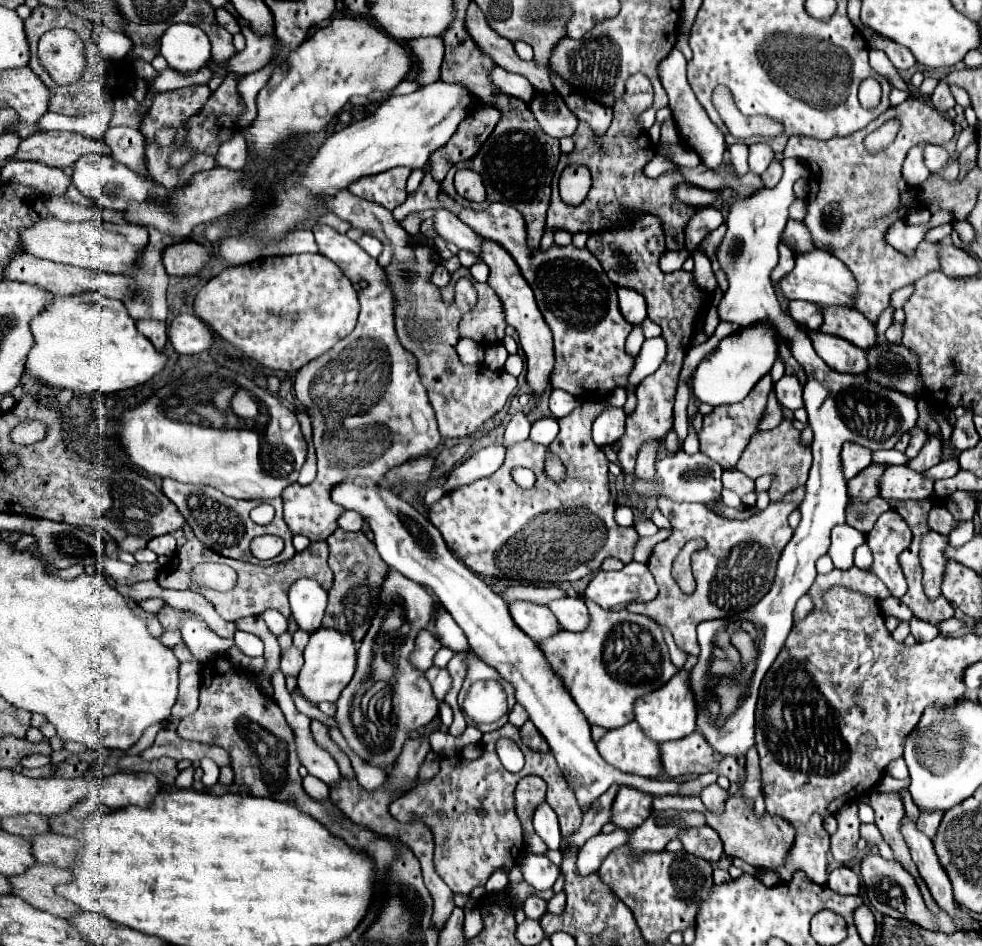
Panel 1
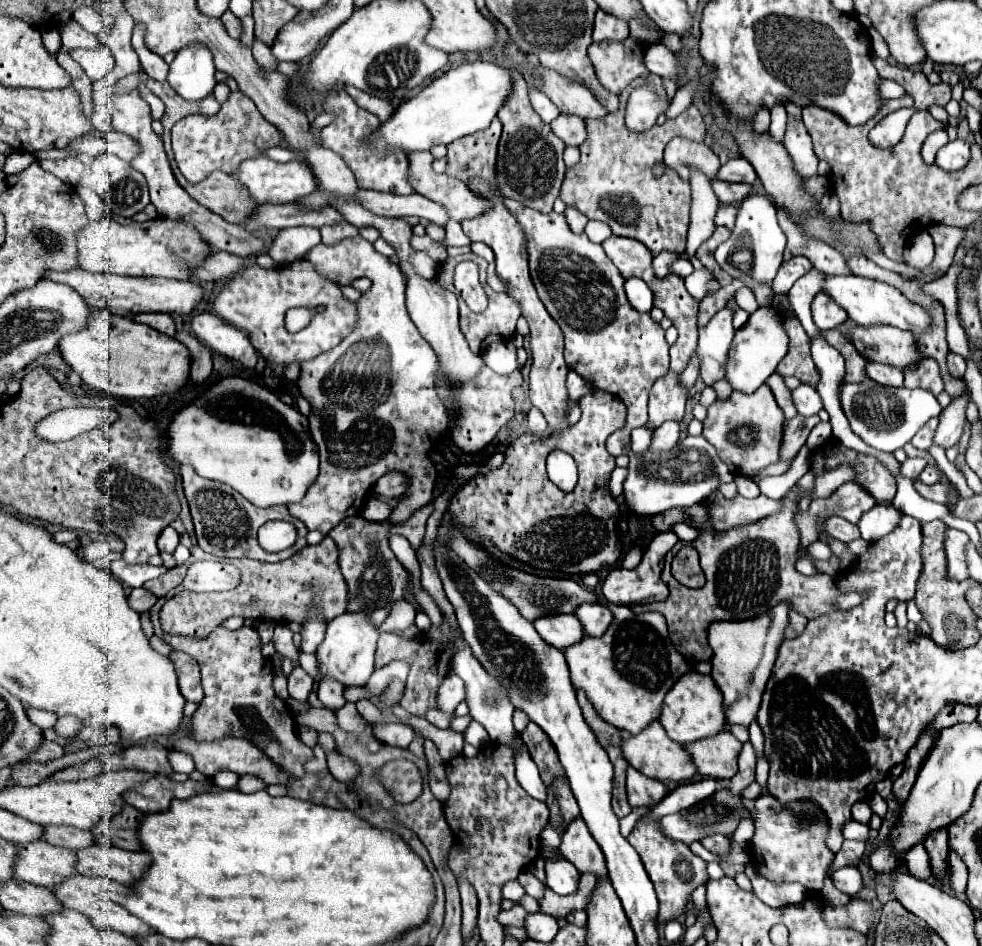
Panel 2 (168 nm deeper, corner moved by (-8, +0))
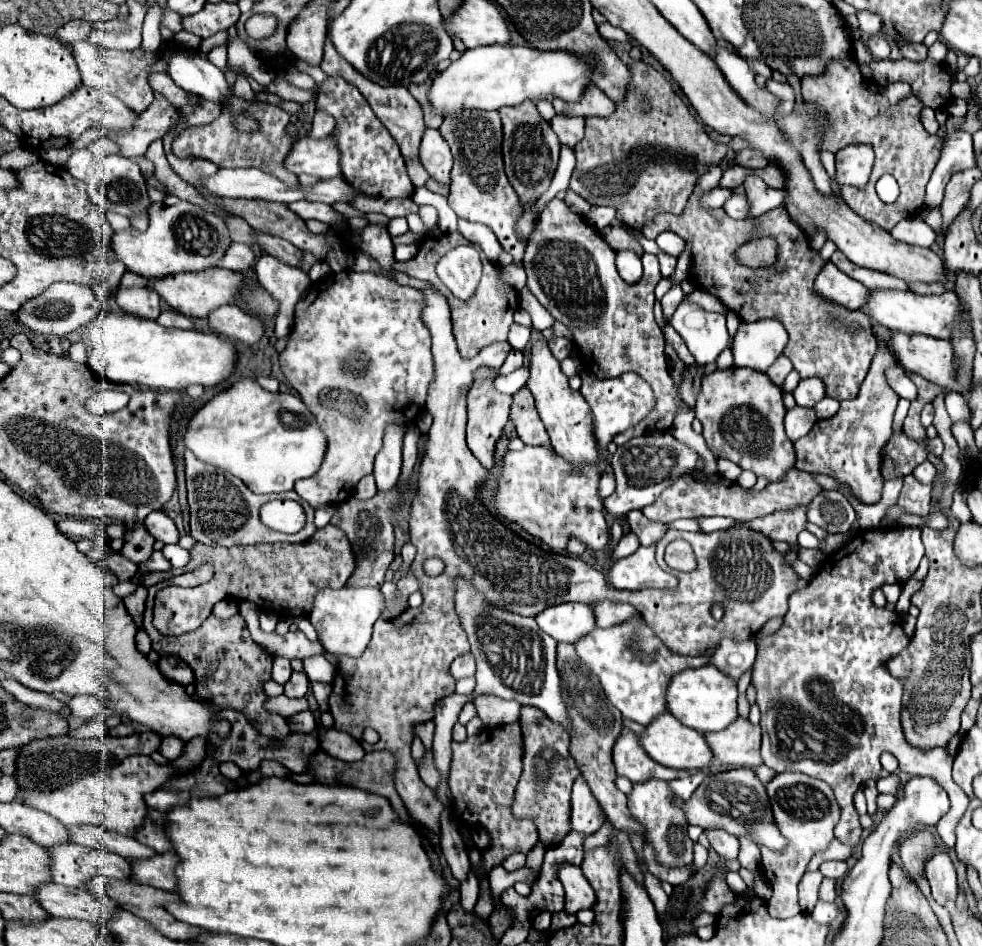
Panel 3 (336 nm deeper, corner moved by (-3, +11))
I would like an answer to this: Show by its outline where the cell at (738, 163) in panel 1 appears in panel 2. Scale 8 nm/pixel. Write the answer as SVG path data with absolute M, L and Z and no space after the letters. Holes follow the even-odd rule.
M762 108L754 119L754 125L756 125L756 131L758 133L766 133L766 131L769 131L769 125L770 125L770 111L767 110L767 108Z

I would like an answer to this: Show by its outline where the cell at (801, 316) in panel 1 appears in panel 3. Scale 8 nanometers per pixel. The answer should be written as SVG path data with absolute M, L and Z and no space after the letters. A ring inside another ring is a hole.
M827 262L819 272L819 276L815 278L813 290L819 298L843 306L847 310L861 310L867 298L867 288L861 282L843 274L831 262Z

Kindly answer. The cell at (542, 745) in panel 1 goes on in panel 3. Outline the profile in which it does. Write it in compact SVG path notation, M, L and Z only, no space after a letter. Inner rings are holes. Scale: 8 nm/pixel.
M521 706L521 732L523 732L523 774L517 784L513 814L517 818L529 818L537 824L539 838L545 846L561 842L569 834L569 798L575 776L579 776L579 766L575 766L569 754L569 734L553 724L539 708Z

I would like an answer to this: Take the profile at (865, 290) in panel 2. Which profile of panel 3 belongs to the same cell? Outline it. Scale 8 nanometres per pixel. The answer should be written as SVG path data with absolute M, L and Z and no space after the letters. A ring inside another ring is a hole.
M873 288L869 290L863 312L867 312L873 322L883 324L889 330L901 330L907 334L925 334L933 338L951 338L953 318L957 314L957 296L955 292L945 292L941 296L921 296L915 292Z

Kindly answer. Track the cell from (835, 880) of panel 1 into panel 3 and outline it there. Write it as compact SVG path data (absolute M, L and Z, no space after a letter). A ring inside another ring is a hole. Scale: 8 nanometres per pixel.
M831 860L831 862L823 862L819 870L821 870L821 874L823 874L823 876L839 880L839 878L845 878L845 874L847 874L847 870L849 870L849 868L847 868L847 862Z

